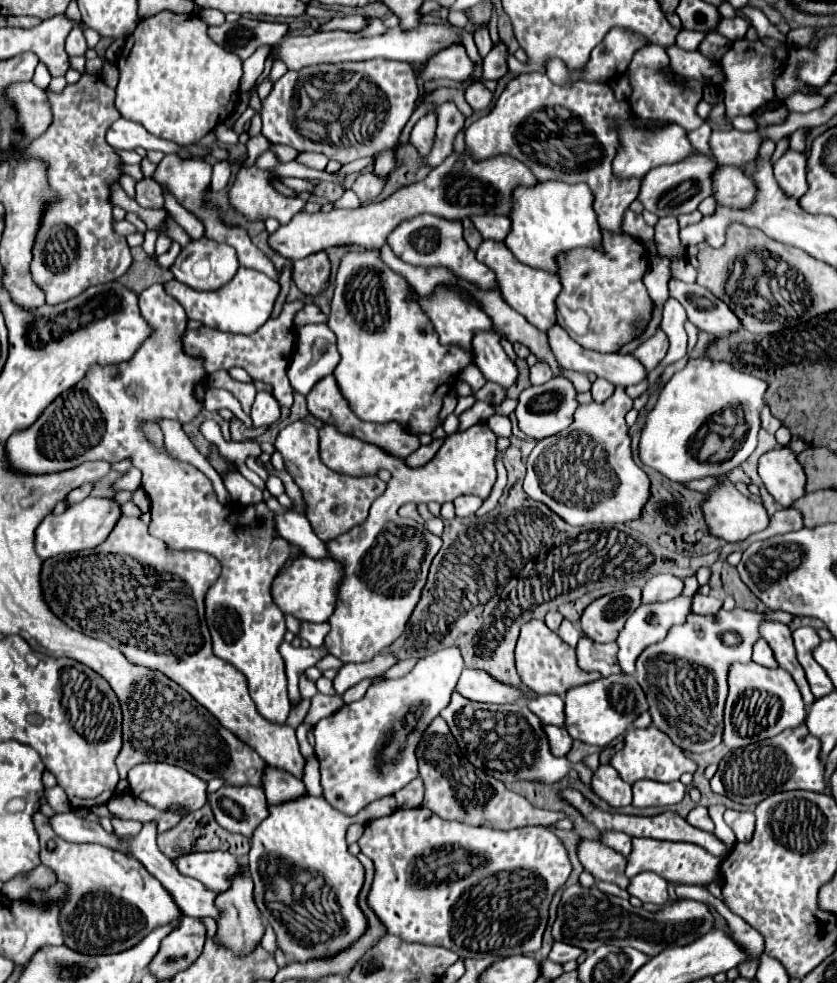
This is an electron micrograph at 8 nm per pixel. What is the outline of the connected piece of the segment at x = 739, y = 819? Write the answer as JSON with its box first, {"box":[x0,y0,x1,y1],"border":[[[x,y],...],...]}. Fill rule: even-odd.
{"box":[724,811,754,841],"border":[[[726,811],[724,813],[726,825],[736,833],[738,841],[750,841],[754,835],[754,813],[740,813],[740,811]]]}

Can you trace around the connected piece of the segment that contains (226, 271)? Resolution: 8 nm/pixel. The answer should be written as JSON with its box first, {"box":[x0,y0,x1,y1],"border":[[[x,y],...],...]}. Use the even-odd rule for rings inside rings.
{"box":[170,239,238,291],"border":[[[210,239],[190,241],[182,247],[170,271],[180,283],[198,291],[214,291],[226,285],[238,271],[238,259],[230,245],[220,245]]]}

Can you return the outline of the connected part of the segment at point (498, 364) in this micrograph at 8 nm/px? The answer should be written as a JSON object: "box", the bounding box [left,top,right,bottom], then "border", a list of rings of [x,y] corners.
{"box":[474,333,518,387],"border":[[[474,333],[474,363],[488,381],[502,387],[514,385],[518,377],[518,369],[500,345],[498,333]]]}

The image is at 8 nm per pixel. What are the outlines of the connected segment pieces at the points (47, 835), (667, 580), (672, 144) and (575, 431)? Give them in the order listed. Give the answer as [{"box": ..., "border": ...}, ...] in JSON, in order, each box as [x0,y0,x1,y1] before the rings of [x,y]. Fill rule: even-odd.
[{"box":[34,813,180,955],"border":[[[42,813],[34,815],[34,825],[40,835],[42,865],[52,869],[56,881],[70,889],[70,897],[62,907],[62,933],[66,947],[86,955],[120,953],[142,941],[154,927],[180,917],[172,897],[140,861],[96,843],[68,843],[50,829],[50,819]]]},{"box":[642,575,682,603],"border":[[[654,575],[646,581],[642,587],[642,603],[654,603],[654,601],[668,601],[682,593],[682,581],[674,575]]]},{"box":[614,119,694,179],"border":[[[628,119],[628,121],[618,123],[618,135],[620,135],[620,141],[622,141],[622,147],[618,149],[618,155],[614,159],[614,173],[618,177],[638,177],[640,179],[654,167],[678,163],[678,161],[682,161],[682,159],[686,159],[688,155],[694,153],[692,145],[686,137],[686,131],[676,123],[670,123],[664,129],[644,131],[644,129],[634,127],[632,119]]]},{"box":[524,387,650,525],"border":[[[616,387],[612,397],[606,399],[604,403],[578,405],[574,413],[574,421],[562,433],[538,441],[538,445],[532,449],[530,457],[526,459],[528,473],[524,479],[524,491],[532,499],[542,501],[550,511],[554,511],[554,515],[562,517],[562,521],[566,521],[568,525],[628,523],[632,519],[638,519],[638,515],[642,513],[642,507],[650,497],[650,479],[634,463],[630,453],[628,425],[624,421],[630,409],[632,409],[632,399],[626,395],[624,387]]]}]

